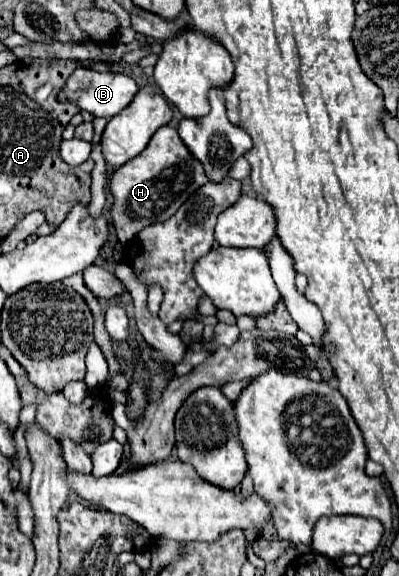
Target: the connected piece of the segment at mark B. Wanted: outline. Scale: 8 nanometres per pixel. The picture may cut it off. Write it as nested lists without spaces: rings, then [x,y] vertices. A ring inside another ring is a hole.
[[[77,68],[67,84],[63,86],[59,100],[65,102],[75,102],[81,110],[89,112],[91,116],[99,116],[99,118],[113,118],[115,114],[119,114],[137,94],[139,86],[135,84],[133,78],[129,78],[127,74],[113,74],[113,72],[97,72],[97,70],[87,70],[87,68]]]

